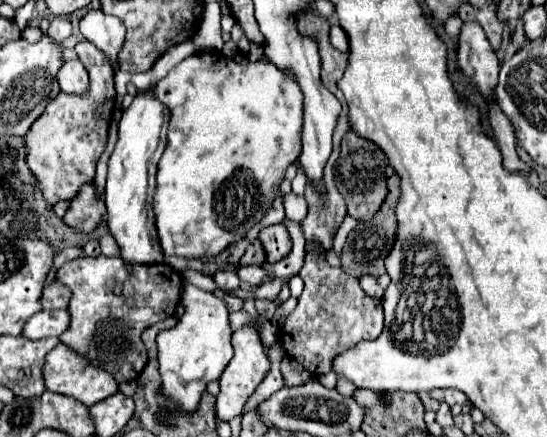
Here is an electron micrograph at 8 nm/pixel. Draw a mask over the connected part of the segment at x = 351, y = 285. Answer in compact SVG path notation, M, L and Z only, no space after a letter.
M319 248L319 254L307 254L305 266L299 272L299 276L305 280L305 290L299 296L299 302L295 310L285 318L281 326L281 342L287 350L287 356L291 356L295 362L299 362L307 372L315 374L319 368L319 376L331 372L331 360L343 350L349 350L361 340L375 340L383 330L383 306L381 300L369 298L361 286L359 280L343 272L341 268L331 268L323 258L323 248Z

